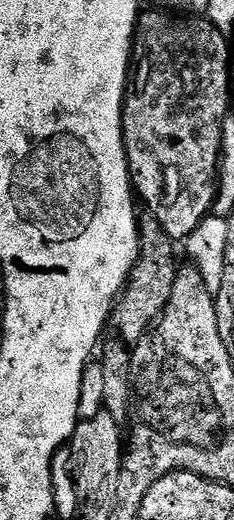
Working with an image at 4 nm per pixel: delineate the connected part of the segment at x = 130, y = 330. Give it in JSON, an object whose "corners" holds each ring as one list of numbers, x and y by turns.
{"corners":[[150,216,144,217,138,223,139,227,139,255,135,267,131,270,131,277,127,279,122,294,117,299,113,311,113,330,120,339,127,344,137,344,146,338,149,331,158,323,159,315,169,304,169,296,173,292,173,284,177,273,175,266,176,243,157,224,157,220]]}

